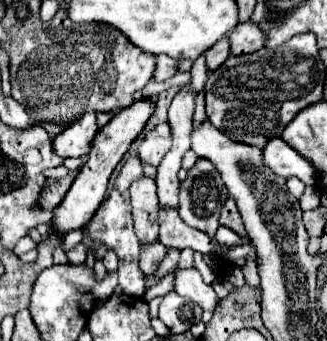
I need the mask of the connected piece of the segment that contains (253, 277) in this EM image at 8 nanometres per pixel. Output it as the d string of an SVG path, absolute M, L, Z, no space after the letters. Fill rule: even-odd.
M248 258L248 264L244 266L244 276L246 276L246 284L252 288L258 288L260 280L258 280L258 272L254 268L254 258Z

